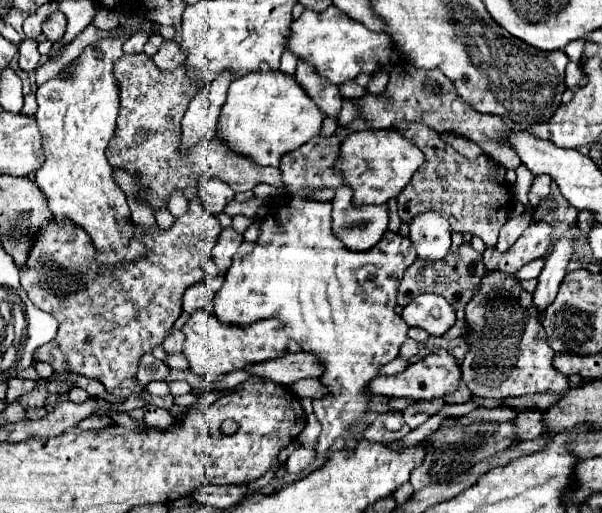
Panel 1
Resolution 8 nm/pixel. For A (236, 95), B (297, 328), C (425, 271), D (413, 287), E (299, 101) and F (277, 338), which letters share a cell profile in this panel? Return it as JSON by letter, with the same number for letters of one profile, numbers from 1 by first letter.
{"A":1,"B":2,"C":3,"D":3,"E":1,"F":4}

